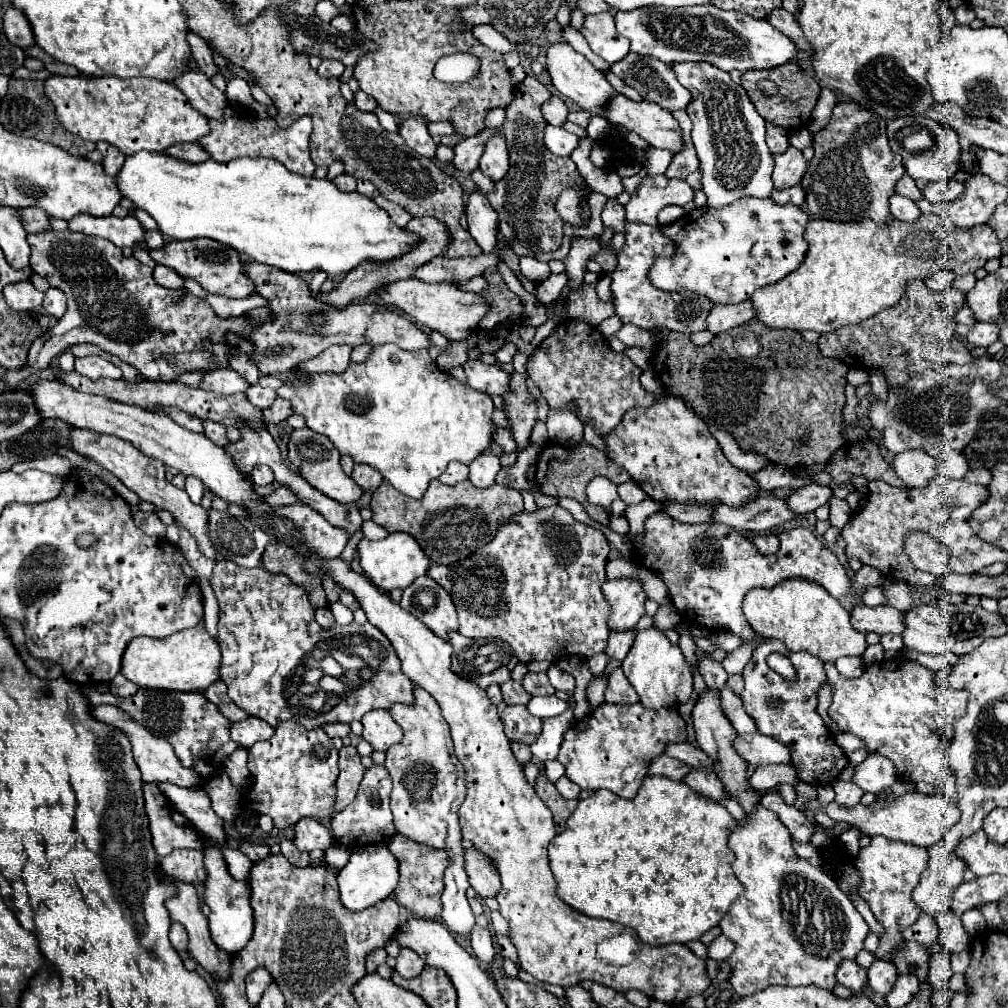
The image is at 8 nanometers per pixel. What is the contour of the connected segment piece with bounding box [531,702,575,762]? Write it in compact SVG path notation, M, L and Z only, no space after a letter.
M571 702L571 708L567 712L563 712L561 716L543 720L543 732L531 744L531 752L533 752L535 760L547 762L547 760L555 760L557 758L557 752L559 752L561 742L563 742L563 734L571 728L573 708L575 708L575 704Z

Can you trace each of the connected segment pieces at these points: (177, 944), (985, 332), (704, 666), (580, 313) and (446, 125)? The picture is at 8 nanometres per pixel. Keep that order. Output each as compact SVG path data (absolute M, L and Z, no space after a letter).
M173 922L173 924L171 924L169 940L171 940L171 946L173 946L177 952L183 952L183 950L187 948L187 932L185 932L185 928L183 928L179 922Z
M977 322L971 332L967 332L967 342L971 346L991 346L995 340L997 340L997 332L999 328L995 328L995 324L989 324L989 322Z
M701 656L701 658L697 660L697 666L699 666L699 672L703 674L705 684L707 684L709 688L723 690L723 686L727 684L727 672L723 670L723 666L721 666L717 660L713 660L713 658L709 658L709 656Z
M585 284L583 288L569 292L569 318L581 318L591 326L599 326L605 318L615 314L613 304L605 304L597 298L595 286L597 284Z
M449 122L429 123L428 130L432 136L452 135L455 133L453 126Z

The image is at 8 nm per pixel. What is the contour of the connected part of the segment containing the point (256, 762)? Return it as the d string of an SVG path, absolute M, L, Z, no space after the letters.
M281 722L267 742L249 748L249 772L253 786L245 796L245 806L257 814L269 814L279 830L293 826L301 818L327 820L335 812L337 748L321 728L307 730L297 722Z

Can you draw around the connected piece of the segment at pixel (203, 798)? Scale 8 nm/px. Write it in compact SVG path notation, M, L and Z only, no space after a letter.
M159 784L161 792L167 796L167 800L173 804L177 812L181 812L191 826L203 834L203 838L211 844L207 846L217 846L219 842L225 842L225 832L223 832L223 820L213 812L211 800L203 788L179 788L175 784Z

